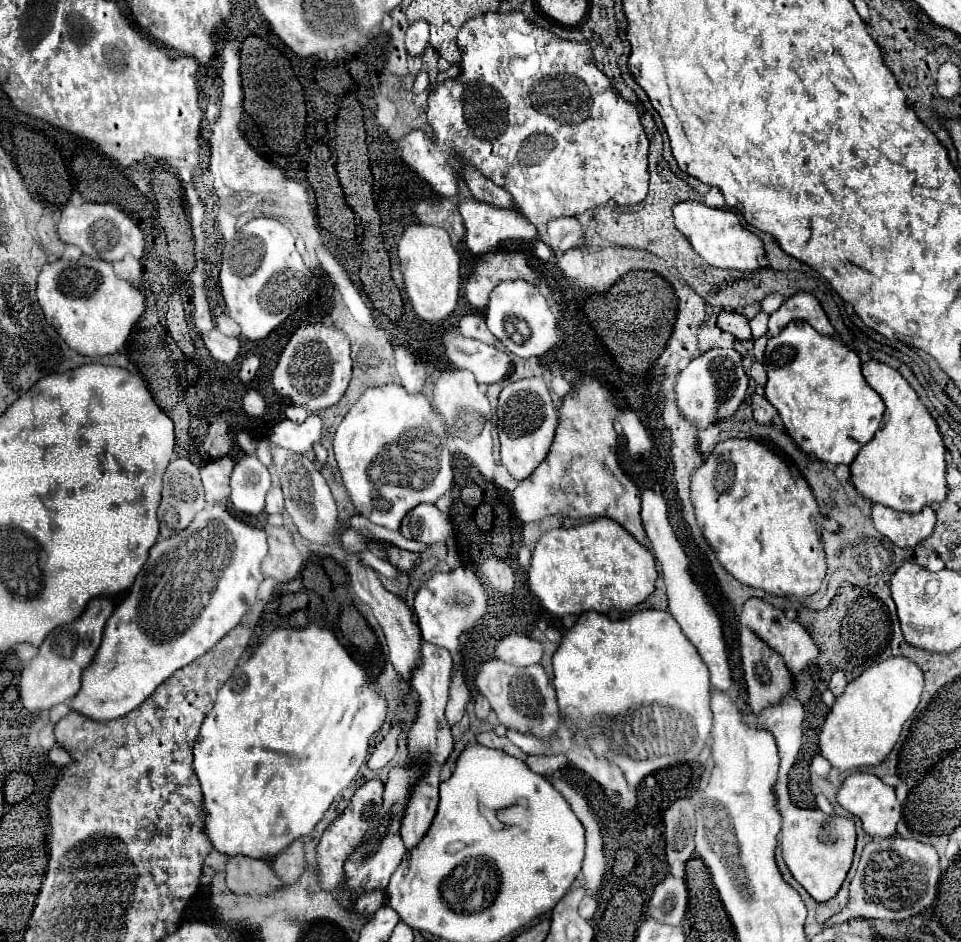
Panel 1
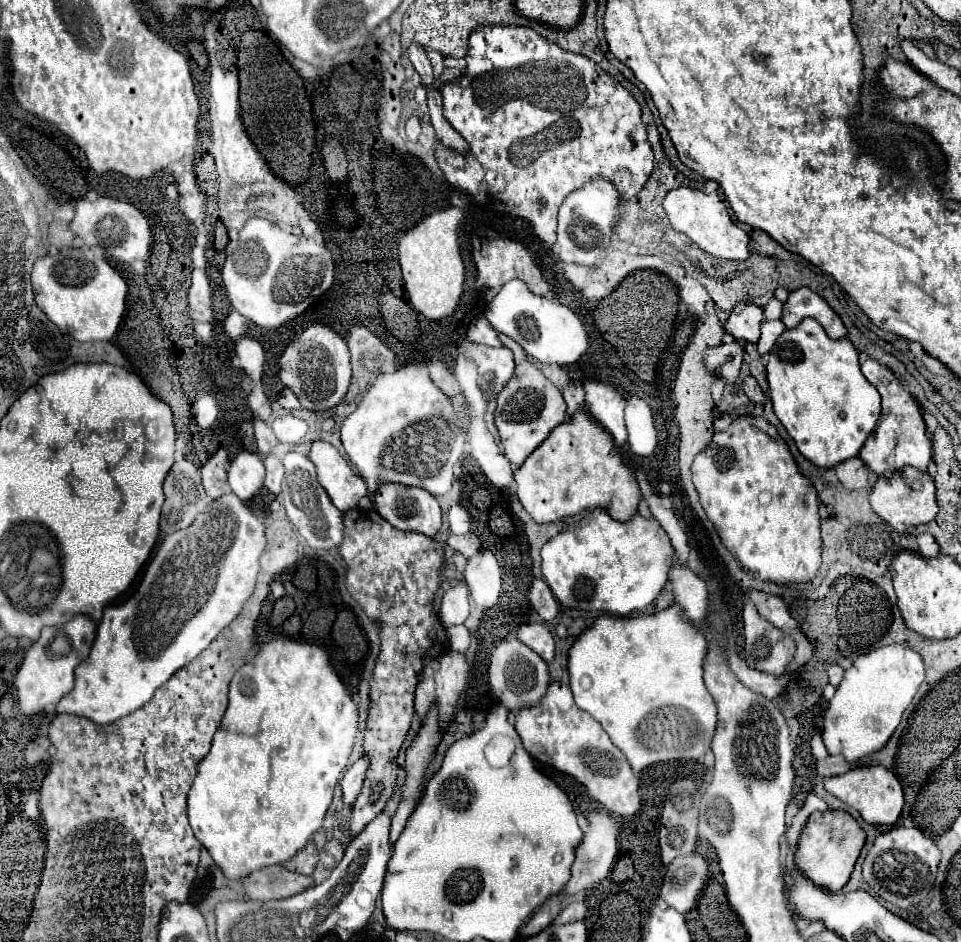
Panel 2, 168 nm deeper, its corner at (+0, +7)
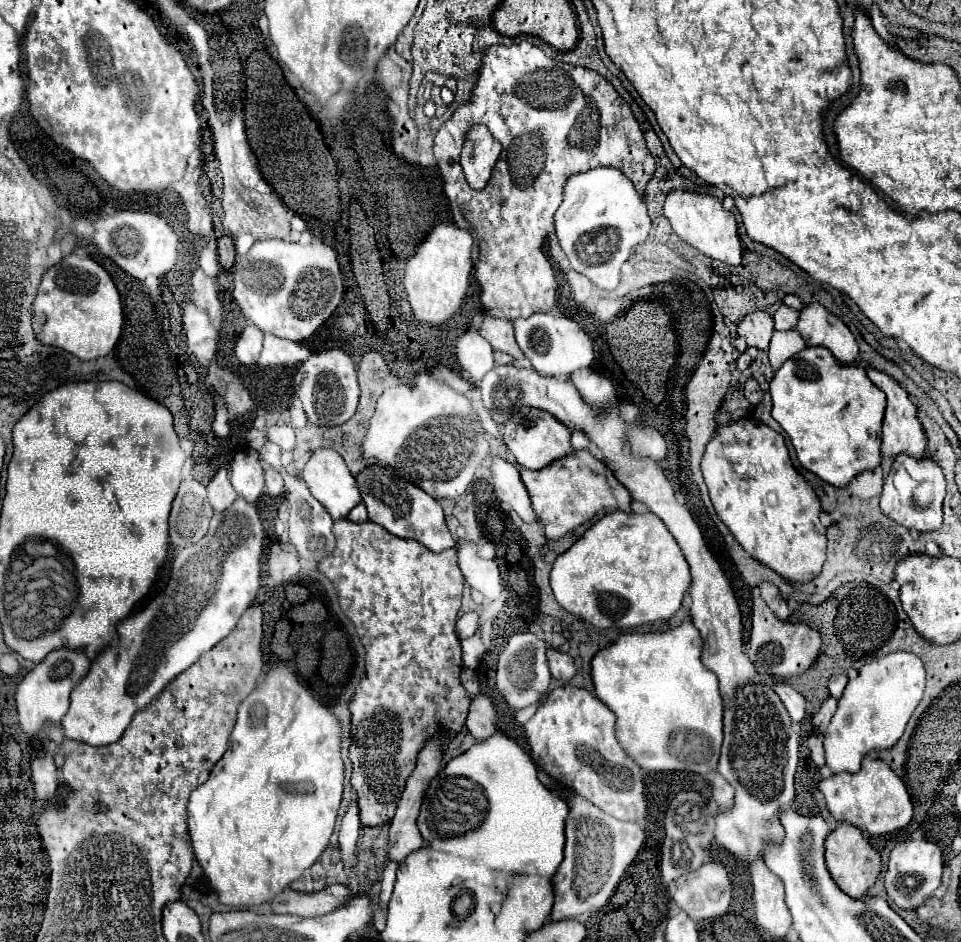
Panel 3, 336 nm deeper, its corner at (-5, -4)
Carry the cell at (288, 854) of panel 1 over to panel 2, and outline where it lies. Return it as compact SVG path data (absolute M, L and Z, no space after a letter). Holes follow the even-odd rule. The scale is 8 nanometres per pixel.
M310 841L300 853L296 853L296 857L292 857L290 861L286 861L284 867L286 867L288 871L294 871L294 873L312 875L316 863L318 863L318 851L316 851L314 841Z

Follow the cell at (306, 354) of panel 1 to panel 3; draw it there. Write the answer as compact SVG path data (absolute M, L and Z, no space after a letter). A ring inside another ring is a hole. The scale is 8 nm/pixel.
M341 348L315 352L305 362L301 362L294 376L294 386L311 424L339 426L347 422L357 410L359 386L355 376L355 364Z

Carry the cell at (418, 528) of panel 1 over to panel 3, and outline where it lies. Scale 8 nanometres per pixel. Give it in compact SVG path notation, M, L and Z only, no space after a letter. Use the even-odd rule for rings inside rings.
M369 466L357 476L357 484L361 488L361 498L367 506L371 522L383 526L387 532L399 538L415 538L417 542L425 544L429 550L435 552L455 546L455 540L451 538L451 532L445 526L443 508L439 506L439 502L427 492L423 492L419 486L407 480L399 480L399 476L391 468Z

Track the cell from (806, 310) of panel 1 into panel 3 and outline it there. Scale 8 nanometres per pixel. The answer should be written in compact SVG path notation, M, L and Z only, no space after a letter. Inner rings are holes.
M817 302L801 310L795 330L809 346L829 348L839 362L853 362L857 356L857 342L851 330Z

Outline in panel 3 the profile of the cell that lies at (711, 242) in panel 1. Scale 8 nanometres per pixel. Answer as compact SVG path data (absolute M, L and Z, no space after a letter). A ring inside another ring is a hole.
M673 190L665 200L665 216L669 218L675 234L703 252L709 258L721 260L731 266L739 266L743 258L743 246L737 234L737 222L735 216L727 210L723 210L721 202L713 196L703 196L687 190Z

